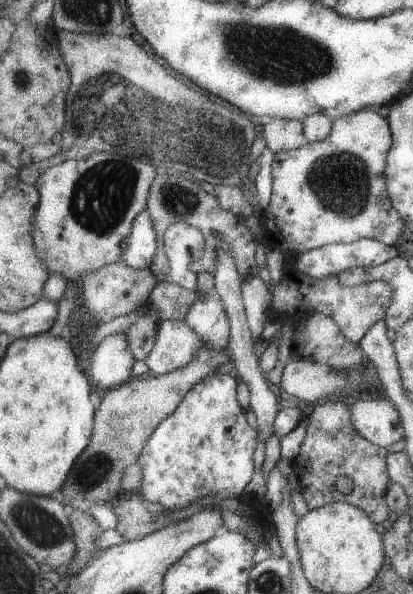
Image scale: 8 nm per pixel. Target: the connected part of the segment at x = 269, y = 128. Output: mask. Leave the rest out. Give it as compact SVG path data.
M269 119L262 128L268 147L274 152L292 151L301 148L310 140L304 133L304 121Z

